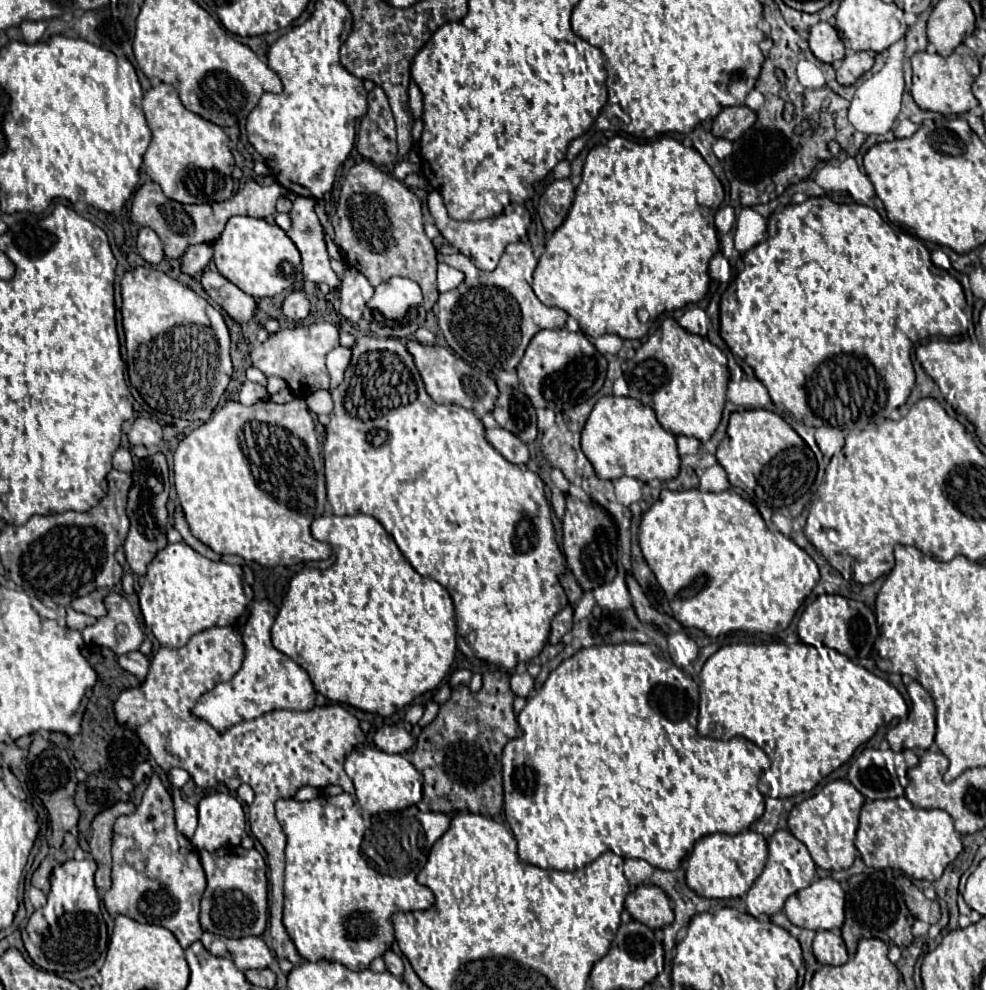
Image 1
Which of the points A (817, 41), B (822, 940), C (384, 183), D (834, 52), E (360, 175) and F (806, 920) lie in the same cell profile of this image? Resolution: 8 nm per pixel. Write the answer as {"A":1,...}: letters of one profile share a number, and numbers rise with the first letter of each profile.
{"A":1,"B":2,"C":3,"D":1,"E":3,"F":4}

